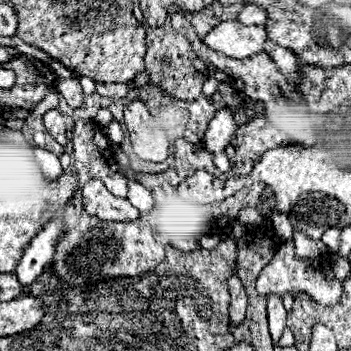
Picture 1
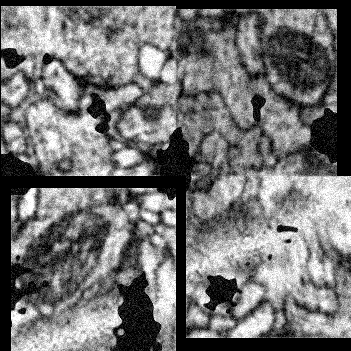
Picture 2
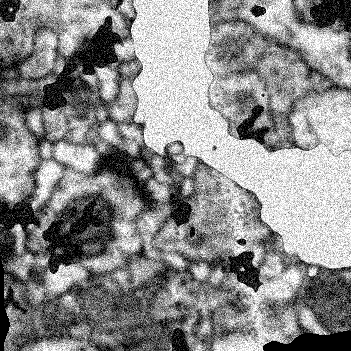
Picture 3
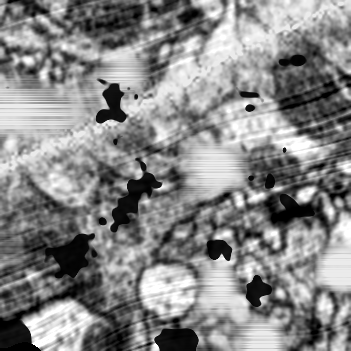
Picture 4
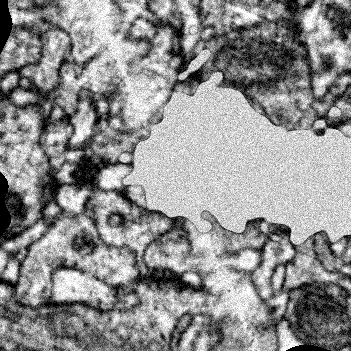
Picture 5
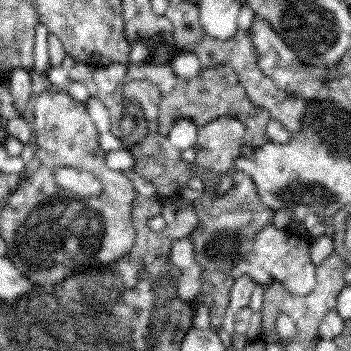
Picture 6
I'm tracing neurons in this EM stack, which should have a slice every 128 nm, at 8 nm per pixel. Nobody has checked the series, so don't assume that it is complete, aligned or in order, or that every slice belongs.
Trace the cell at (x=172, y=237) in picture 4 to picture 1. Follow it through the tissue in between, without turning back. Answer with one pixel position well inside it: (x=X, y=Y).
(x=238, y=309)

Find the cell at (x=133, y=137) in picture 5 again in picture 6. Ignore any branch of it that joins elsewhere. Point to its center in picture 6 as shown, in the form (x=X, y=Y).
(x=56, y=50)

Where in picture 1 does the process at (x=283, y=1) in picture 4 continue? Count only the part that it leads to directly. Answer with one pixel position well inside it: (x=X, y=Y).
(x=335, y=35)

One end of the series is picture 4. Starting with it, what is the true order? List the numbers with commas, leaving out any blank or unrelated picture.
4, 1, 6, 2, 3, 5

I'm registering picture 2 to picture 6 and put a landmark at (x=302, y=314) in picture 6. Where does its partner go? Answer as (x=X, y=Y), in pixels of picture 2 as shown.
(x=331, y=319)

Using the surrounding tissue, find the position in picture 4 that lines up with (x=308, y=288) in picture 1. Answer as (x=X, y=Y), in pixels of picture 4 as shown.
(x=263, y=235)

